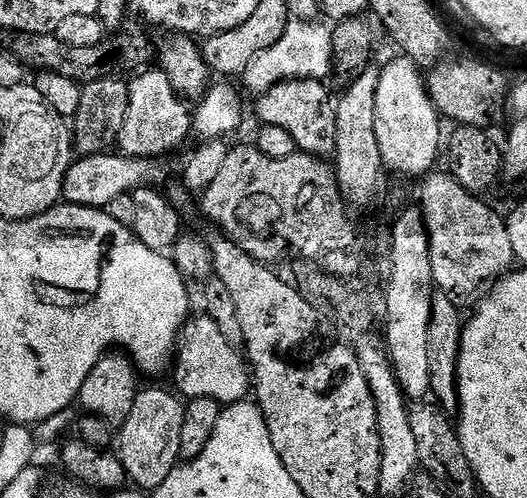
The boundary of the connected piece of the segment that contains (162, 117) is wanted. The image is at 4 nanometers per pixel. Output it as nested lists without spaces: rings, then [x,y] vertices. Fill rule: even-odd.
[[[141,71],[131,78],[128,87],[128,106],[126,107],[126,123],[122,123],[118,149],[126,157],[146,157],[149,159],[160,159],[163,153],[172,153],[184,140],[188,133],[193,132],[194,117],[187,109],[185,98],[174,91],[170,79],[165,73],[159,71]]]

